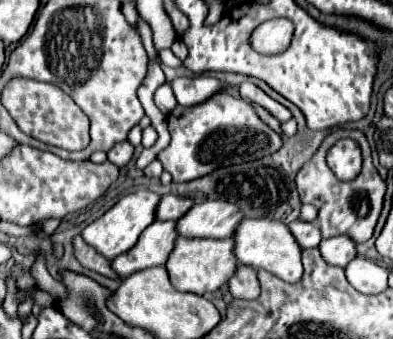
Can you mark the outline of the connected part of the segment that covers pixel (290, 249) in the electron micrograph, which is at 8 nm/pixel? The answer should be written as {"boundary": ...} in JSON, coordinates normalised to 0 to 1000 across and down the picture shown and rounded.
{"boundary":[[[621,646],[621,658],[611,658],[611,670],[601,676],[595,711],[601,711],[595,752],[616,782],[677,794],[728,835],[753,835],[768,823],[768,770],[763,770],[768,735],[753,717],[753,705],[743,705],[743,687],[723,658],[697,646]]]}

